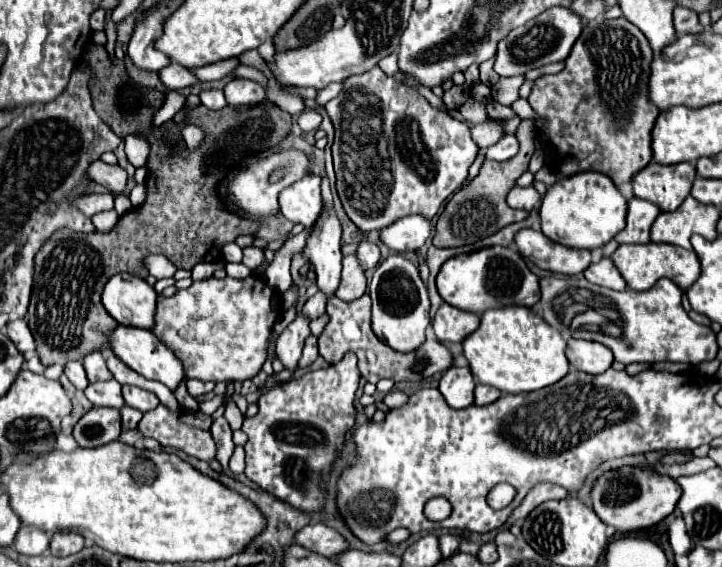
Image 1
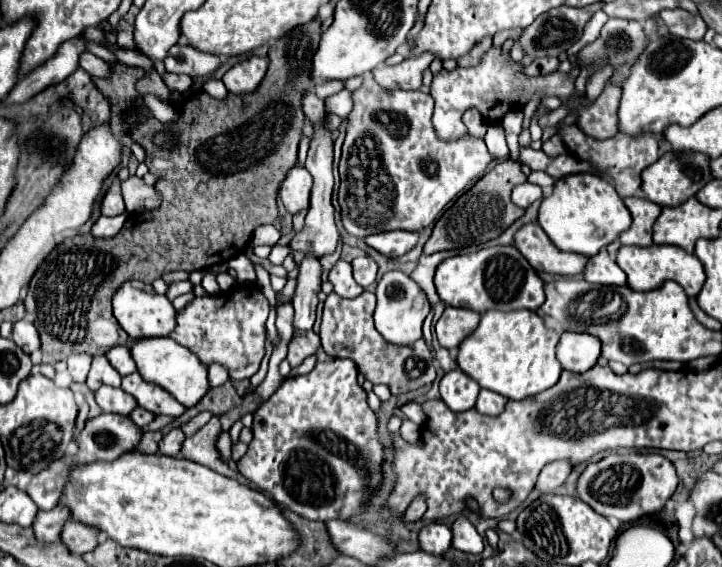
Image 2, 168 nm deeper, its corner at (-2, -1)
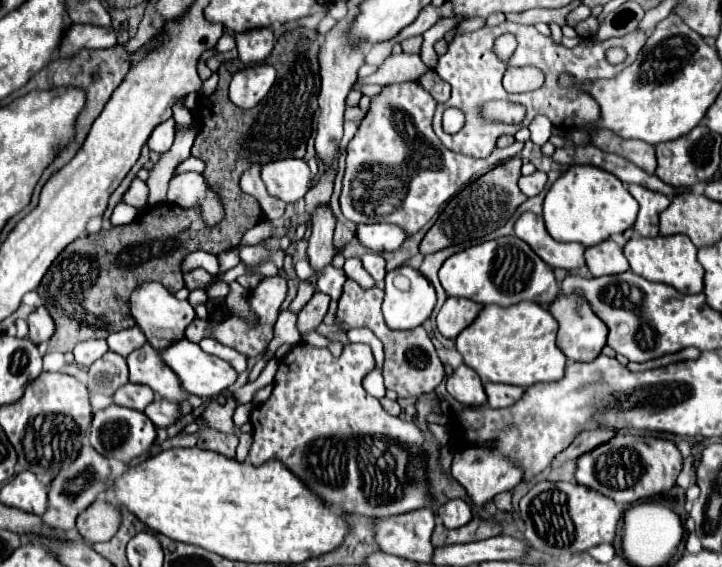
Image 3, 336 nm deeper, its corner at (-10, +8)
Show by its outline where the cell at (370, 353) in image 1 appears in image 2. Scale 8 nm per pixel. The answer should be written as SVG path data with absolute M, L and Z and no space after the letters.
M363 292L359 298L345 300L337 294L329 294L323 306L321 322L321 346L333 358L351 358L355 360L359 372L373 384L387 384L391 394L417 390L423 384L435 380L433 352L425 340L417 340L413 346L395 346L383 340L383 336L373 326L373 313L376 307L376 296L372 292Z

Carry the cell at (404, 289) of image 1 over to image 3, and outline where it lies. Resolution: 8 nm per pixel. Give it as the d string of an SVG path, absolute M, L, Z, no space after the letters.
M407 265L397 267L385 275L385 301L383 301L383 317L391 329L415 329L423 325L433 307L435 307L435 289L433 285L417 271Z

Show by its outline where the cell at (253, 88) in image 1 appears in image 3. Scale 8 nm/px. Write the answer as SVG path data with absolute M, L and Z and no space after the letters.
M261 27L261 29L245 31L245 33L235 33L235 41L237 41L239 59L251 65L251 63L261 63L269 57L275 37L271 27Z

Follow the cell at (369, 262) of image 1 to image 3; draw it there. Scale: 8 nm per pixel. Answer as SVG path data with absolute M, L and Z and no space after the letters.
M365 253L361 257L363 267L369 271L369 275L375 279L375 283L383 283L385 277L385 259L377 253Z

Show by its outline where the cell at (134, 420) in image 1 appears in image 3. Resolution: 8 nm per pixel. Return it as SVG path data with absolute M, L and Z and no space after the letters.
M157 399L151 405L147 405L145 415L155 423L155 427L169 427L179 419L179 403L167 401L167 399Z

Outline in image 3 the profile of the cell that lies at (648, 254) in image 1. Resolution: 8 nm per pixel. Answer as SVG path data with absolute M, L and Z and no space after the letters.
M633 235L627 241L627 245L623 247L623 255L627 257L627 261L631 265L631 271L645 277L647 281L667 283L685 295L703 291L703 275L705 273L697 261L697 247L685 235L671 235L671 237L657 235L653 239Z

